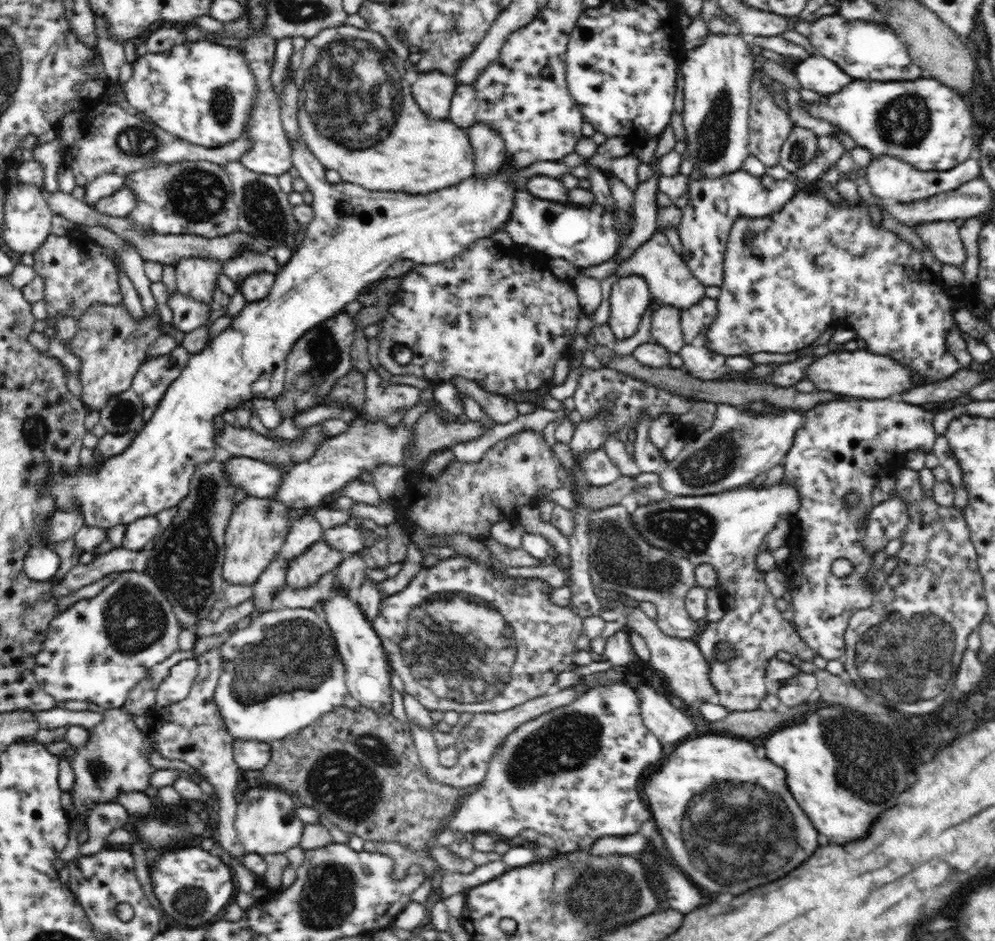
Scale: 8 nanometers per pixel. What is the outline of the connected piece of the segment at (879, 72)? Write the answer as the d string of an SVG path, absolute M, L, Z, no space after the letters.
M839 14L818 17L811 24L809 40L820 54L850 75L851 80L903 81L916 80L924 73L912 62L905 44L886 22L848 21Z

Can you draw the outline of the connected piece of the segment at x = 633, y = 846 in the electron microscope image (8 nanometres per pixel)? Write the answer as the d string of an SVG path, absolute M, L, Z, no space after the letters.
M630 834L630 836L604 836L592 843L586 850L591 856L612 856L612 854L632 855L644 852L648 840L644 834Z

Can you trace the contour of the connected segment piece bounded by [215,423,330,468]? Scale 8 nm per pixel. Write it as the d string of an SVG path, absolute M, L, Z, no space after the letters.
M225 423L221 431L218 431L218 428L215 429L215 446L228 450L231 457L254 458L277 468L288 468L288 466L308 462L314 456L313 452L317 449L317 444L330 437L322 432L321 423L302 428L302 433L303 435L295 440L274 440L256 433L251 428L238 428Z

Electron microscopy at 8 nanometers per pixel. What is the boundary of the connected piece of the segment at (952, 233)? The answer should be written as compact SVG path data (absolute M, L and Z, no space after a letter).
M949 220L922 223L913 228L938 260L961 267L966 258L966 251L958 229L954 221Z

